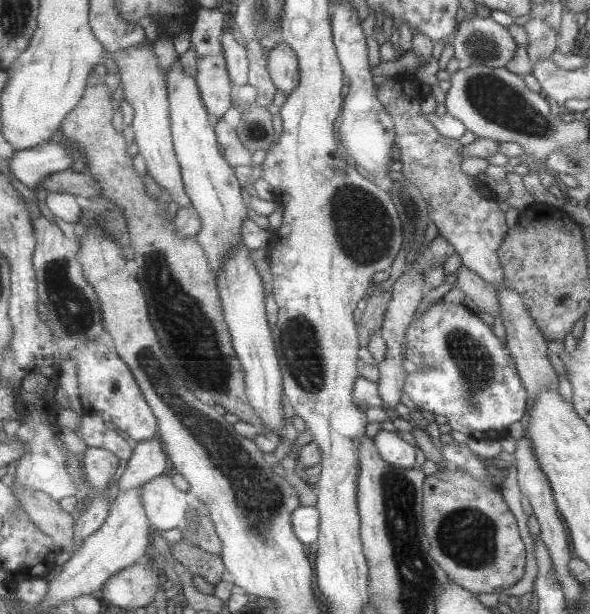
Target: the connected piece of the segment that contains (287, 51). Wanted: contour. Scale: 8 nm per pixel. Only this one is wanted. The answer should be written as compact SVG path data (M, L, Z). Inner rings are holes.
M282 42L269 51L268 58L267 70L278 91L289 96L301 82L298 54L286 42Z

